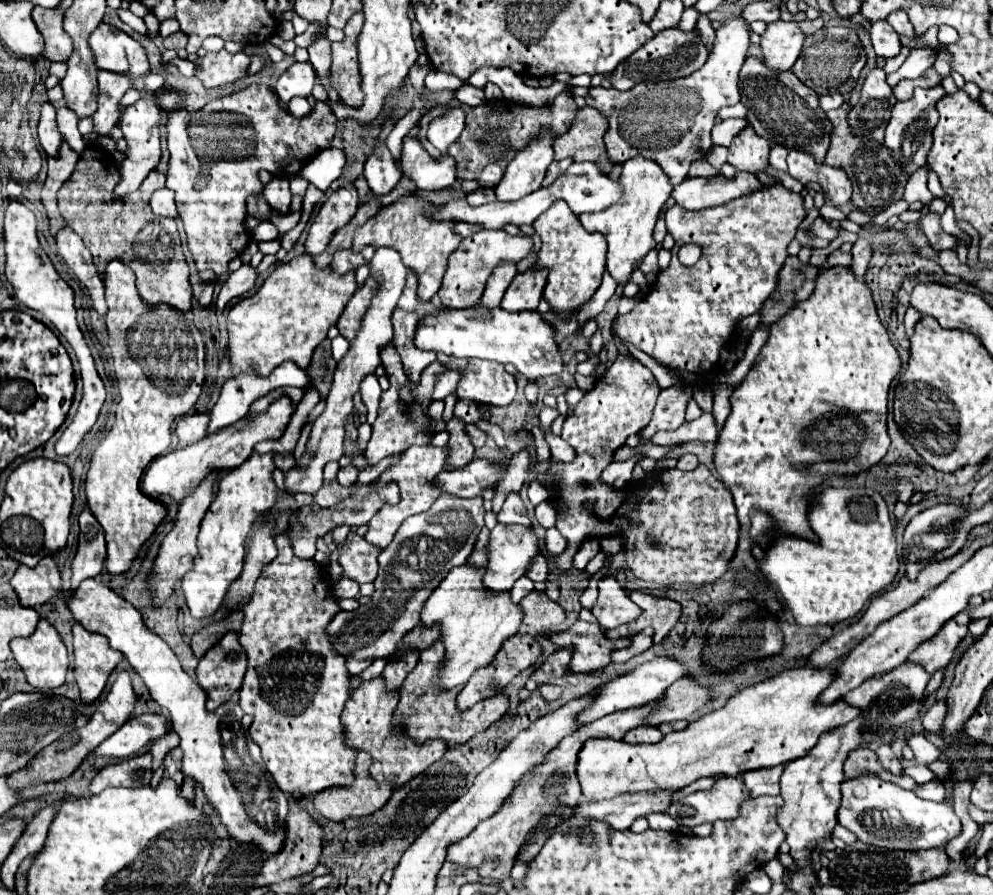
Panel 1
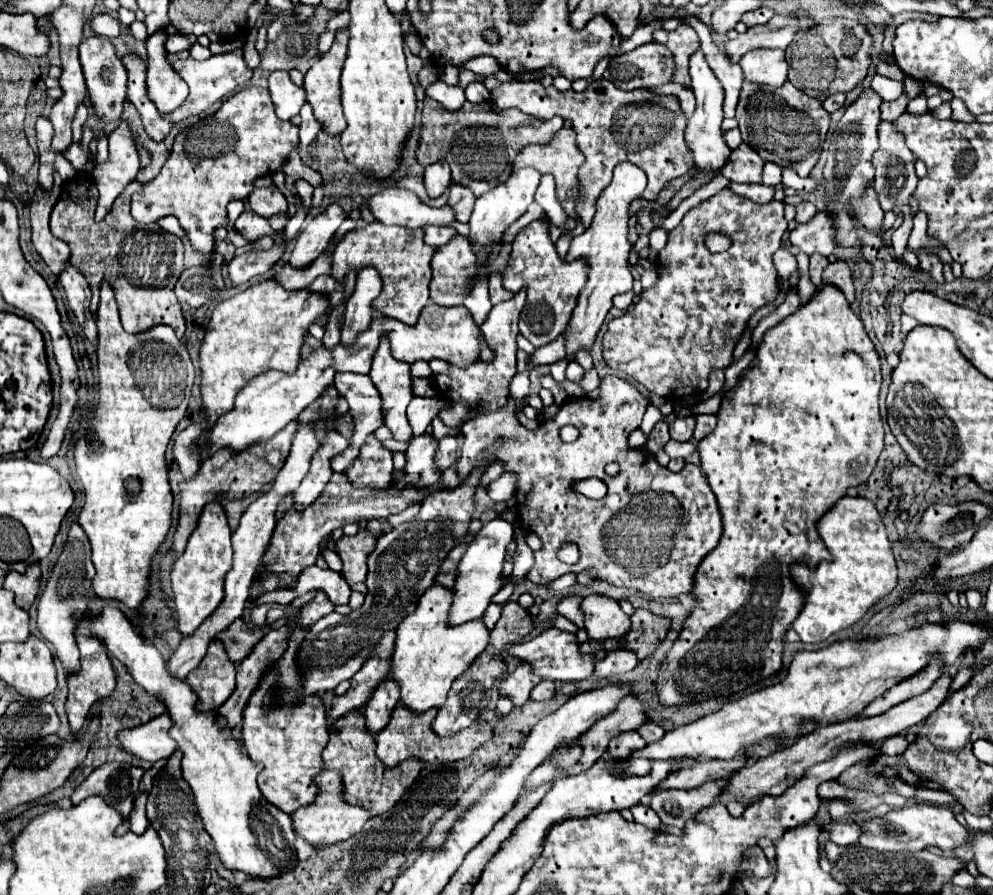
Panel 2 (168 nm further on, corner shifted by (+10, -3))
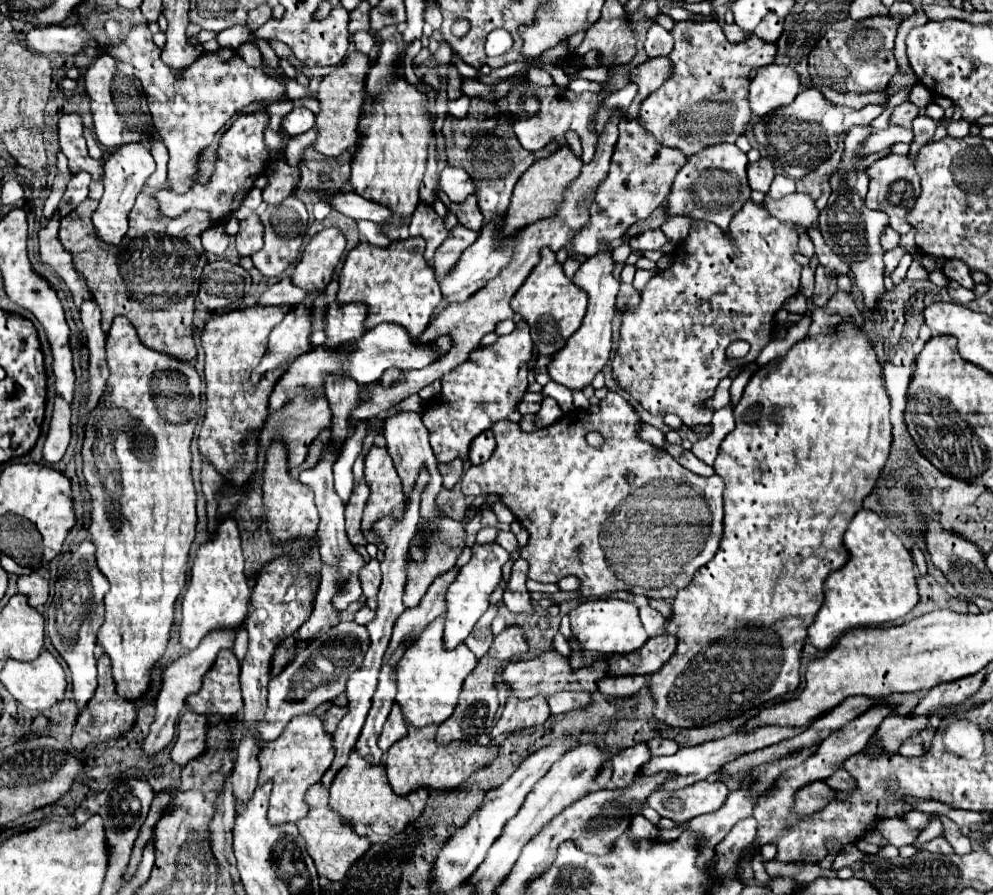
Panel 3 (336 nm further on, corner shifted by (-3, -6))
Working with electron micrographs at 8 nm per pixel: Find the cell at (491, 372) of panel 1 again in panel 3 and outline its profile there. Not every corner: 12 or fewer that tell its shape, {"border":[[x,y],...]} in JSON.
{"border":[[520,321],[442,377],[420,413],[438,463],[506,419],[528,387]]}

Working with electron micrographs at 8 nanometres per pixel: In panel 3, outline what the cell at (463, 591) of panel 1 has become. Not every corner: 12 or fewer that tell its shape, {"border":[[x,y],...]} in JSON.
{"border":[[438,617],[396,667],[406,723],[440,725],[478,659]]}

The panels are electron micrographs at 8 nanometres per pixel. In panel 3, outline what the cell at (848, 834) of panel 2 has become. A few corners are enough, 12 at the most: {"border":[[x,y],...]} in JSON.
{"border":[[910,811],[904,823],[910,827],[926,829],[932,813]]}

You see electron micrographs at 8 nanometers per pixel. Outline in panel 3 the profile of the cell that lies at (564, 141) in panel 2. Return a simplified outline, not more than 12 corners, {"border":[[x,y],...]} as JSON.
{"border":[[560,147],[516,183],[506,231],[550,217],[582,161]]}

